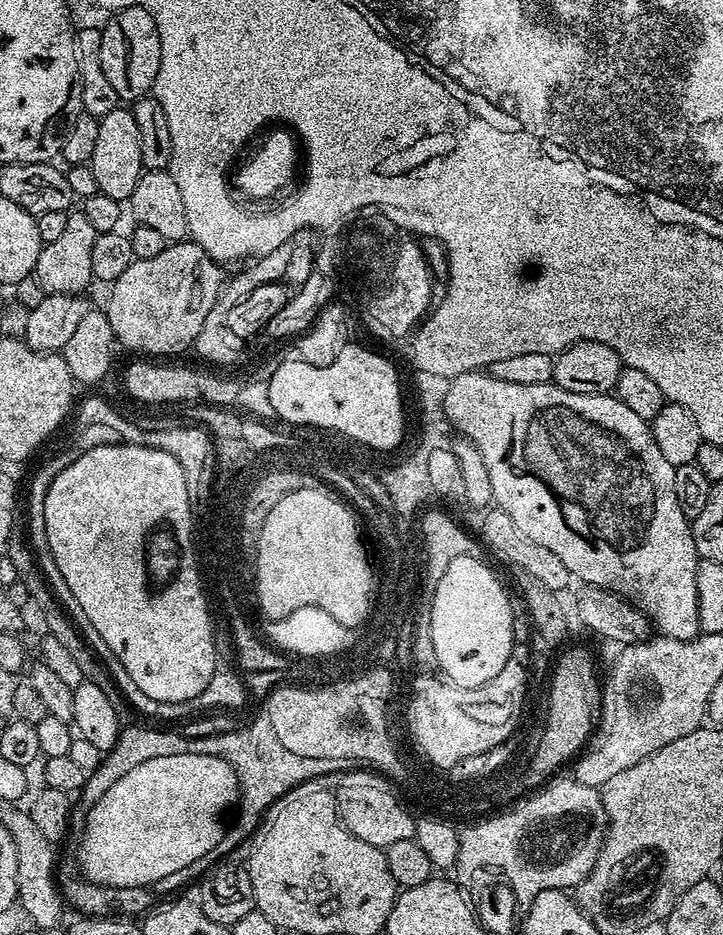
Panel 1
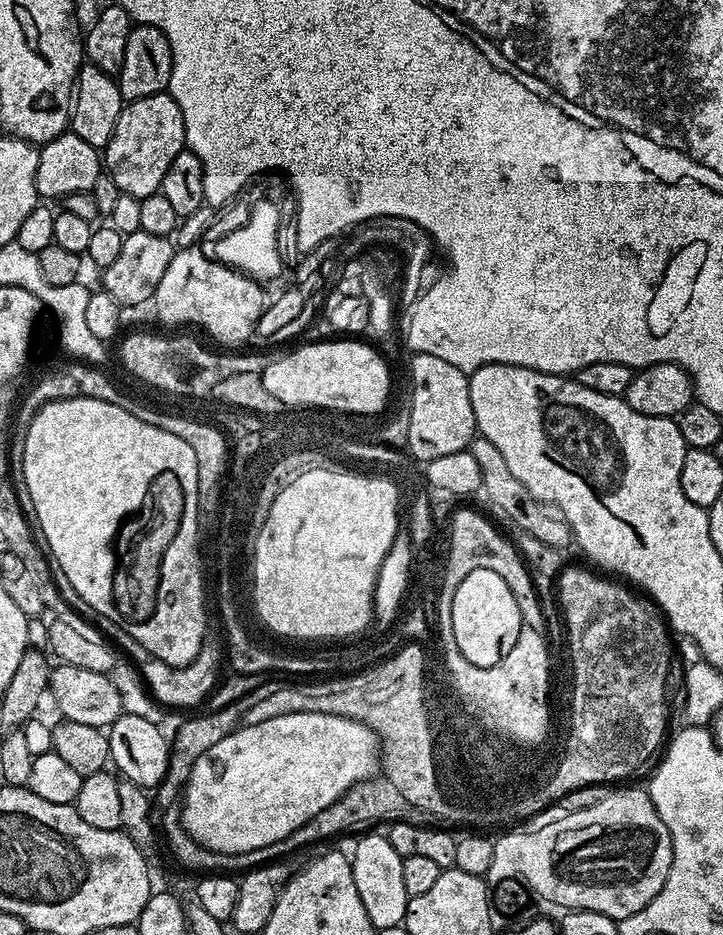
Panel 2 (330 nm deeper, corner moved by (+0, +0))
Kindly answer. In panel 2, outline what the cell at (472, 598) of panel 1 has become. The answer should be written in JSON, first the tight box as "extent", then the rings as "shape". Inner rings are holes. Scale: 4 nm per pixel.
{"extent":[453,570,522,666],"shape":[[[474,570],[462,579],[462,584],[458,586],[453,604],[453,630],[454,642],[458,642],[458,650],[462,650],[464,657],[470,662],[474,662],[474,666],[494,666],[506,654],[510,654],[510,646],[514,646],[514,642],[518,642],[518,634],[522,625],[520,615],[518,614],[518,602],[514,602],[514,594],[510,594],[510,586],[506,586],[506,582],[502,582],[502,578],[498,578],[498,574],[494,574],[494,570]]]}

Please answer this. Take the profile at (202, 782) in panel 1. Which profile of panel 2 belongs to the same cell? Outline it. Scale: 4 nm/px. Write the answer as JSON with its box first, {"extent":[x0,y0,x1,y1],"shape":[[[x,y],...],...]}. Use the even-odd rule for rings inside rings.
{"extent":[182,712,381,856],"shape":[[[292,712],[284,714],[282,717],[268,718],[257,724],[245,723],[222,738],[220,742],[206,750],[198,762],[190,770],[188,784],[183,789],[182,807],[184,828],[188,831],[190,838],[196,843],[200,843],[204,848],[212,852],[220,852],[223,856],[246,854],[247,851],[262,850],[263,847],[270,846],[271,843],[281,842],[290,837],[290,834],[306,825],[322,810],[326,810],[338,798],[342,798],[348,790],[361,783],[375,777],[381,771],[381,748],[380,740],[372,728],[366,727],[362,722],[351,720],[345,716],[335,716],[334,714],[322,714],[321,712]]]}

